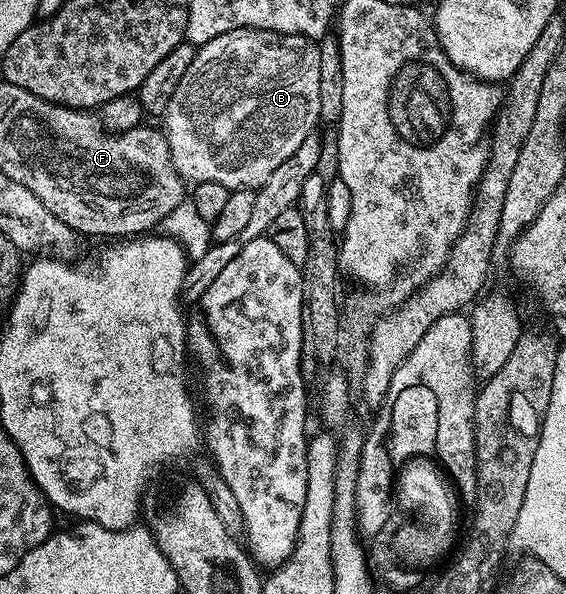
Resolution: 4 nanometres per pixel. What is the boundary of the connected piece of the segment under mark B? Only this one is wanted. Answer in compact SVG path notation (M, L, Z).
M233 28L233 32L225 32L204 46L198 47L193 56L193 64L181 76L181 84L177 84L177 92L173 92L173 100L169 100L166 112L161 116L161 129L167 136L169 152L175 165L175 170L188 183L212 182L221 184L226 190L255 190L265 184L283 160L293 156L293 152L300 148L305 138L317 130L319 123L320 105L320 65L319 43L314 38L307 38L303 34L278 34L272 30L258 30L257 28Z

